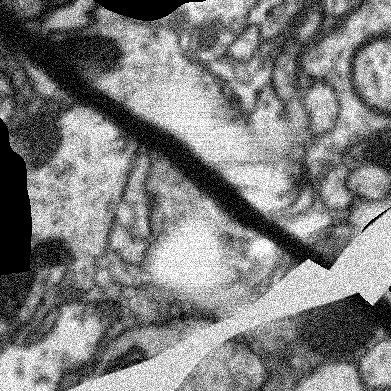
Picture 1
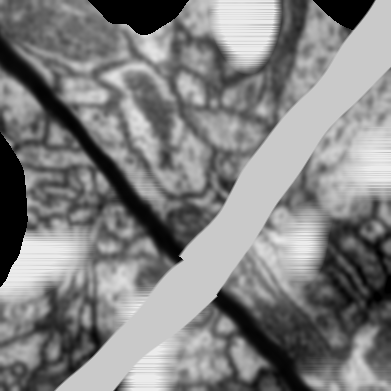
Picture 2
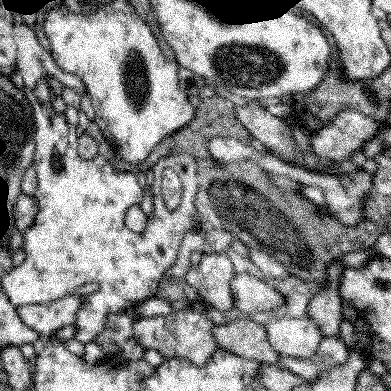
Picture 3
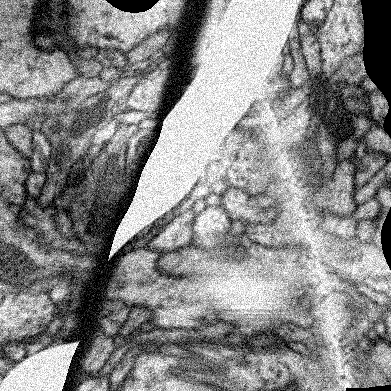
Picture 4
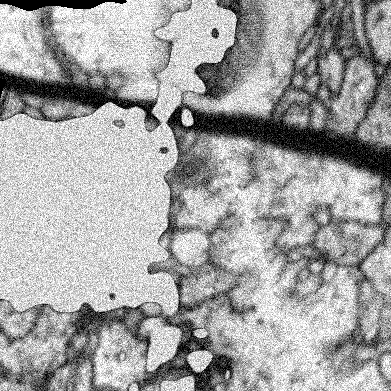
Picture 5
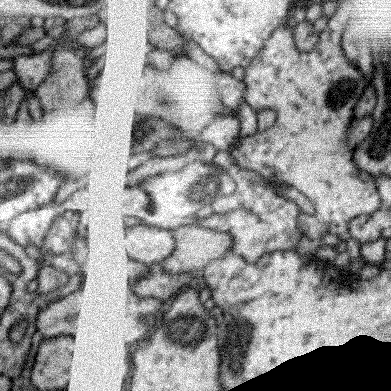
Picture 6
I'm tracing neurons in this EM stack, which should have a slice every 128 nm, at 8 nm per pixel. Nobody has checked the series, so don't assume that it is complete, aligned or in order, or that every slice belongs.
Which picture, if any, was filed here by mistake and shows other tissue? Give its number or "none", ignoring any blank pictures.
1

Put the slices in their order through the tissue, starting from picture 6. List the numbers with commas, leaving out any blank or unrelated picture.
6, 3, 5, 4, 2

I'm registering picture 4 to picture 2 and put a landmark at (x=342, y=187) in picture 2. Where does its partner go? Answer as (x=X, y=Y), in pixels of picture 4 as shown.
(x=57, y=131)

